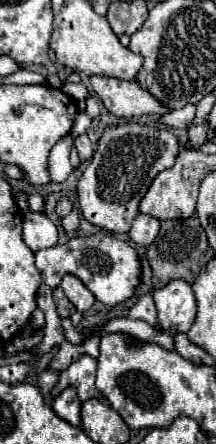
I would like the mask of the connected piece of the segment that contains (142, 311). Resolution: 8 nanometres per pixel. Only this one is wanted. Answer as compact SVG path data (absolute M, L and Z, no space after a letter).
M144 295L128 313L130 319L142 319L146 321L148 325L152 325L154 329L160 329L158 325L158 315L156 315L156 307L154 307L154 301L152 301L152 295Z

